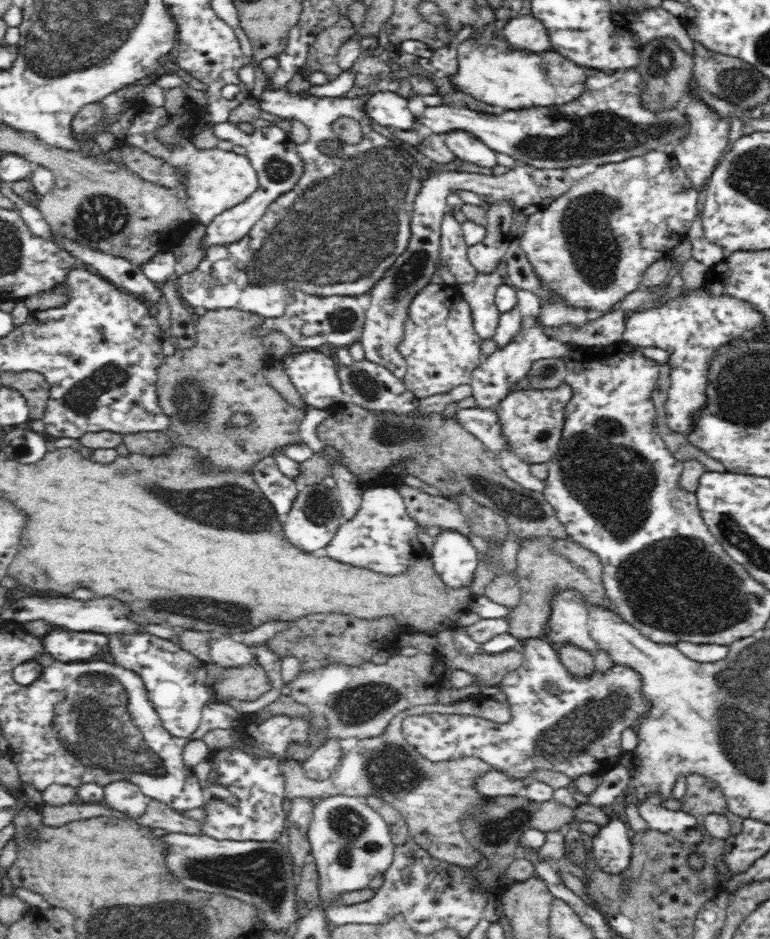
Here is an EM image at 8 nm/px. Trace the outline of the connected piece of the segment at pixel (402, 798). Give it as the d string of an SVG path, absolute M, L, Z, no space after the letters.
M466 696L456 704L420 704L392 717L380 736L357 741L354 748L340 756L338 767L326 780L315 781L308 778L301 761L295 761L293 758L286 761L281 766L285 776L285 796L291 799L334 795L365 798L375 794L400 812L410 836L432 857L460 867L474 867L480 853L462 835L458 820L460 816L480 808L484 796L474 791L472 776L490 771L490 764L472 756L452 758L439 763L423 759L415 748L404 740L401 726L405 718L432 713L482 717L496 723L508 722L510 719L506 704L482 696Z

